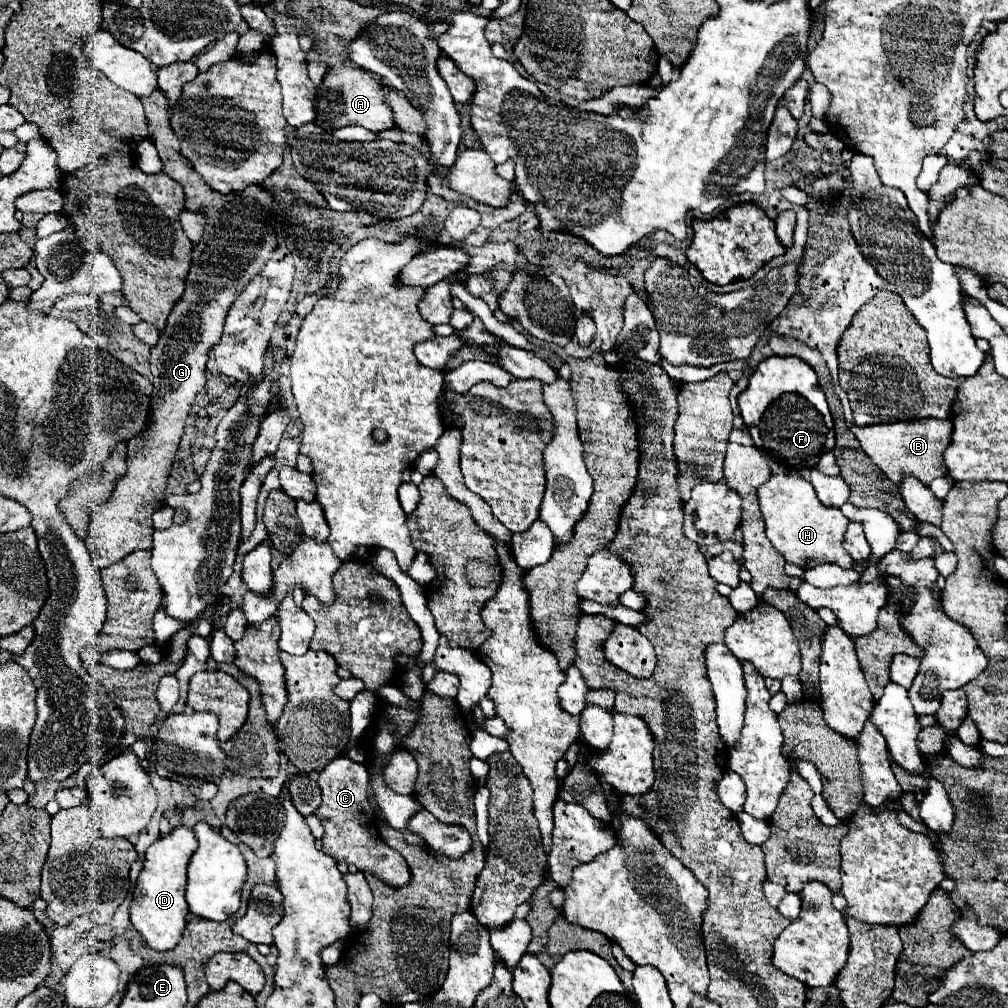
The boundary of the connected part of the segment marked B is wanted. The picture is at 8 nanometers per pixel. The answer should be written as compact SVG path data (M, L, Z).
M919 419L919 421L899 421L899 423L879 423L857 427L851 425L853 435L861 443L863 453L895 483L899 485L903 477L915 477L923 485L929 485L937 477L945 477L947 469L943 463L943 451L947 449L953 433L951 419Z

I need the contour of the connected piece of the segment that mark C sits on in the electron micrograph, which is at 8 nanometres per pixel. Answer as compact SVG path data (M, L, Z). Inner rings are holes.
M339 757L331 761L325 767L325 771L319 773L317 783L321 787L323 801L315 811L315 815L325 827L323 851L335 859L345 859L347 863L355 863L359 871L369 869L387 885L405 887L411 879L405 859L391 847L385 847L385 843L377 835L377 827L373 827L377 825L377 818L375 811L369 805L369 795L367 795L367 785L369 785L367 767L361 763L353 763L349 757ZM345 821L355 821L355 823L345 823Z

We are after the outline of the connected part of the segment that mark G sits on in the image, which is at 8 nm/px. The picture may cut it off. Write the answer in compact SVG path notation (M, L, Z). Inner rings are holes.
M157 89L155 93L151 93L149 97L145 97L141 101L143 101L145 115L147 115L149 139L155 143L159 157L163 161L163 173L169 175L171 179L175 179L177 183L181 183L181 187L185 189L185 209L191 209L191 211L201 209L207 213L207 227L205 227L203 239L193 247L193 263L191 263L191 271L189 271L187 283L185 283L187 289L185 289L181 301L173 307L173 311L167 319L167 325L161 331L159 343L151 349L149 367L153 373L153 379L151 379L153 393L151 393L151 401L149 401L149 429L145 429L145 433L139 433L137 437L127 441L127 457L125 457L127 471L125 471L125 477L121 477L121 481L117 481L117 485L113 487L109 501L91 505L87 549L89 549L97 569L103 569L103 567L113 565L115 561L121 561L125 555L133 553L135 549L151 549L151 535L153 535L151 515L165 505L163 493L167 487L167 477L169 477L169 471L171 471L171 465L175 459L175 451L177 451L181 435L183 435L185 419L193 409L195 395L205 387L207 353L221 339L221 331L223 331L225 317L227 317L231 303L237 299L237 295L243 291L243 287L263 269L265 261L269 259L269 255L273 253L273 249L277 245L275 229L271 227L271 205L273 205L271 193L267 193L259 185L249 185L241 193L229 193L229 195L211 191L209 185L193 171L191 163L185 161L185 157L179 153L179 141L169 125L171 109L169 109L169 101L165 99L165 95Z

